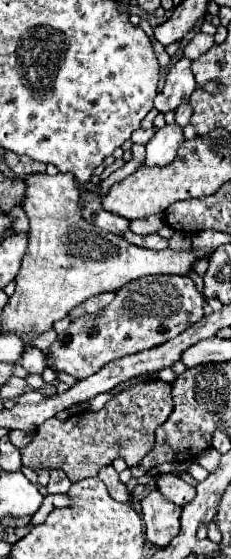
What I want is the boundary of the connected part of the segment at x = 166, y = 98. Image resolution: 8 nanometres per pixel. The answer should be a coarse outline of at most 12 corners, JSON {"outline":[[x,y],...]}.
{"outline":[[183,57],[169,69],[155,97],[159,113],[187,103],[197,83],[191,59]]}

